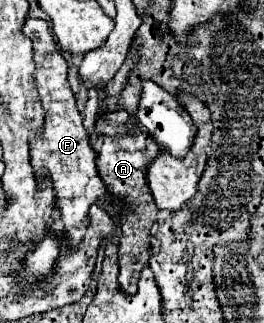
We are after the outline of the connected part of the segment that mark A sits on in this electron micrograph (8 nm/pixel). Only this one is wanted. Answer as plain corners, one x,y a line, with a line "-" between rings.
109,105
109,111
103,113
95,123
95,133
91,135
91,147
97,151
97,169
107,183
109,193
123,199
131,211
131,215
123,215
121,219
121,243
119,243
119,287
127,295
135,295
137,281
145,265
149,265
149,249
151,249
151,227
157,221
157,207
151,199
151,191
147,187
147,167
155,155
161,153
159,145
141,131
137,125
133,131
125,131
123,123
127,121
125,111
115,111
115,105

